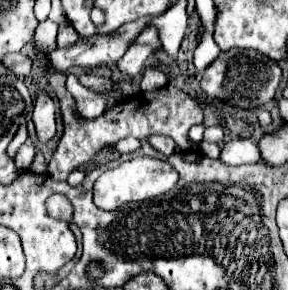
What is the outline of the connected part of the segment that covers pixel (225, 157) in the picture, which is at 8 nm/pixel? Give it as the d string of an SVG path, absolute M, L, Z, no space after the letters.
M233 139L225 143L221 149L221 161L225 165L267 165L267 161L259 153L259 147L251 139Z

